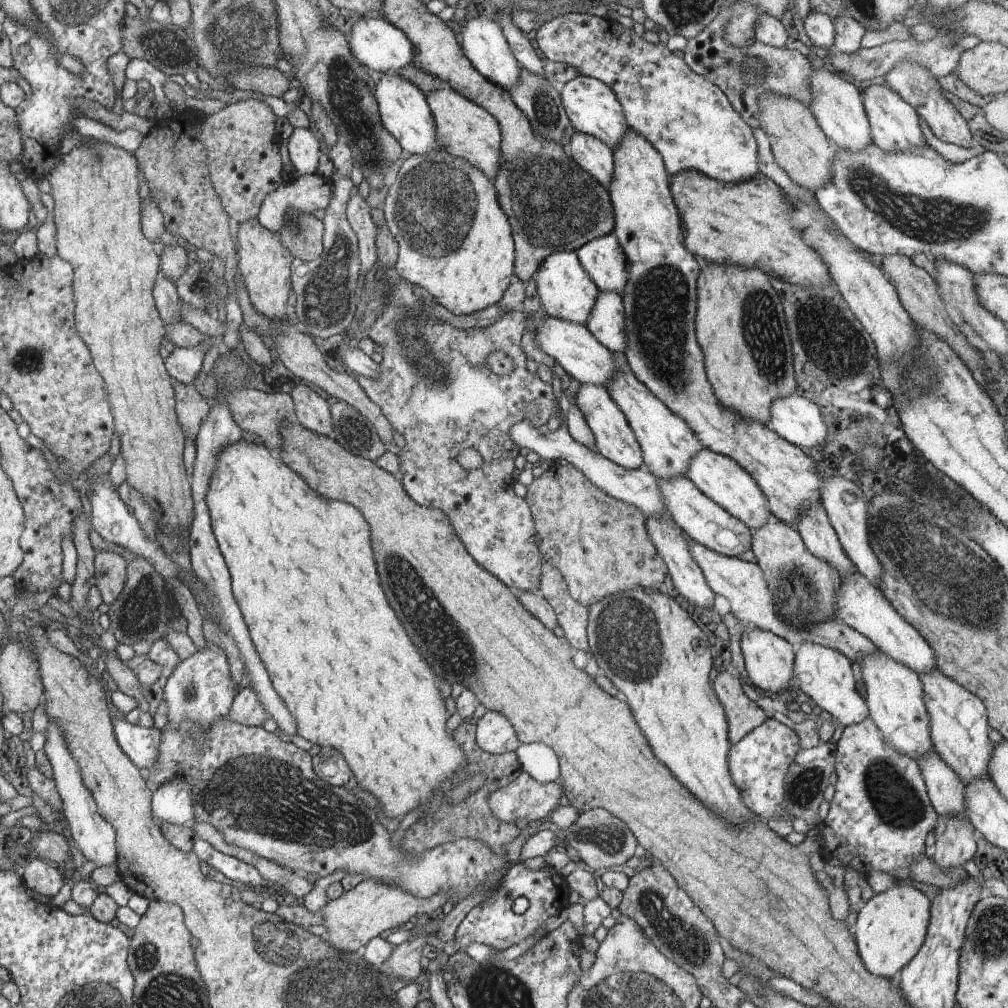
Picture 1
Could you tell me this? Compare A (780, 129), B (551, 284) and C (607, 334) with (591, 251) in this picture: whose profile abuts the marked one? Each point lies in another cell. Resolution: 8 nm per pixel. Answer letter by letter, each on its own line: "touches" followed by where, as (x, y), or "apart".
A: apart
B: touches (586, 272)
C: touches (611, 291)

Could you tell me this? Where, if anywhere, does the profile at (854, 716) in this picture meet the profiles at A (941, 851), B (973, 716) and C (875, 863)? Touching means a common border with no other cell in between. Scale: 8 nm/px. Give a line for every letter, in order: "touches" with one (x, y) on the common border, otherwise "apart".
A: apart
B: apart
C: touches (856, 723)

